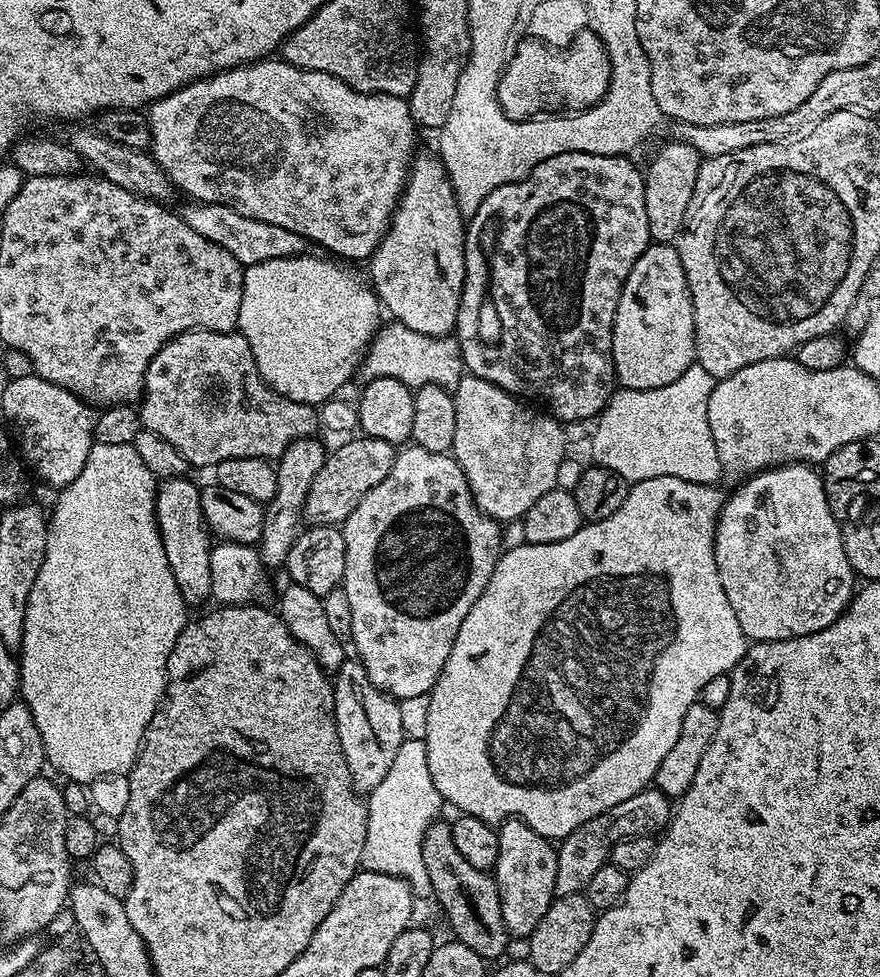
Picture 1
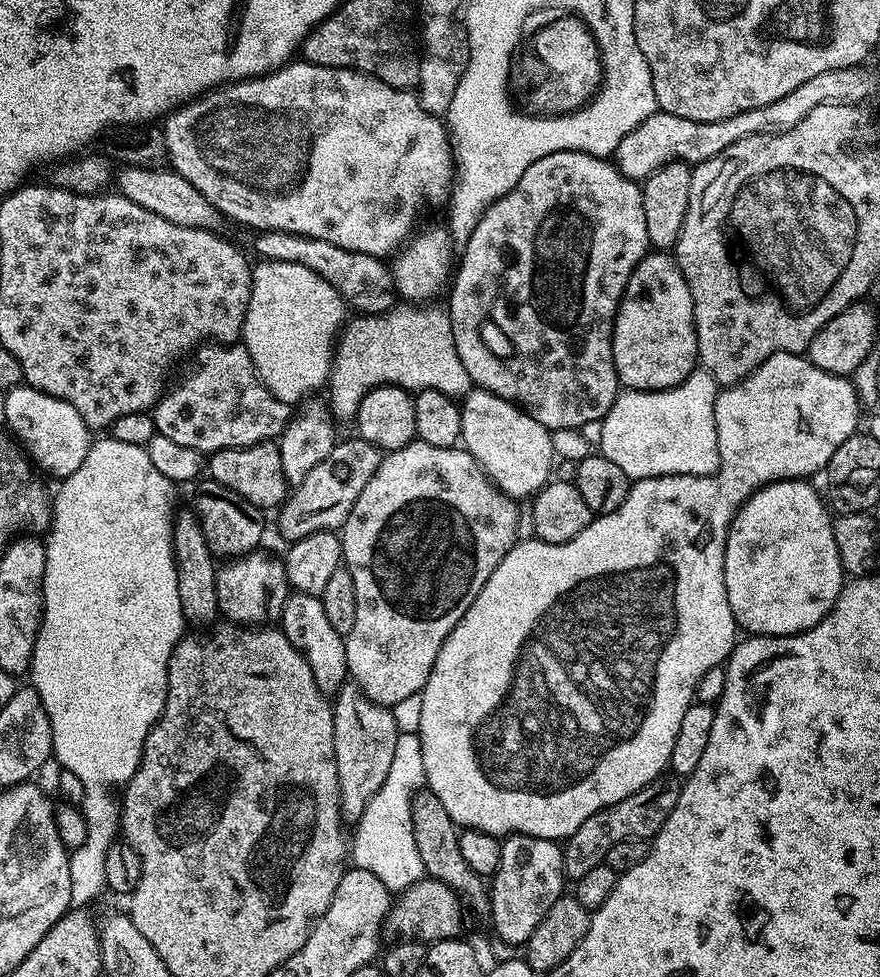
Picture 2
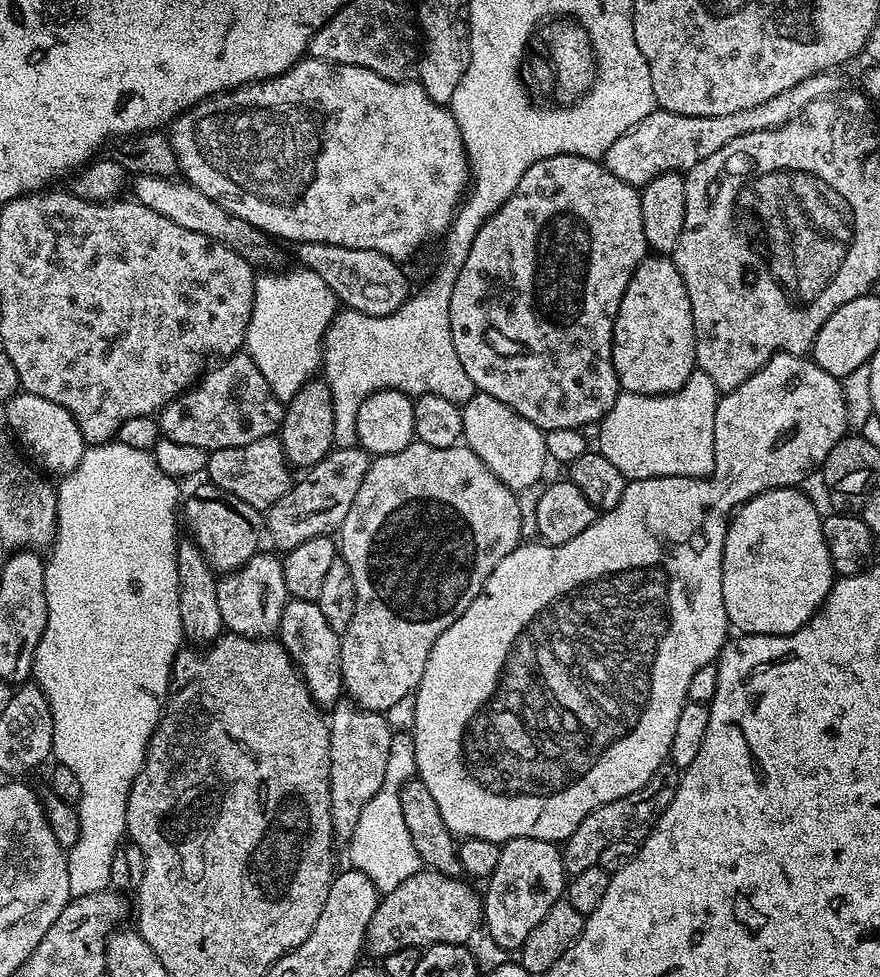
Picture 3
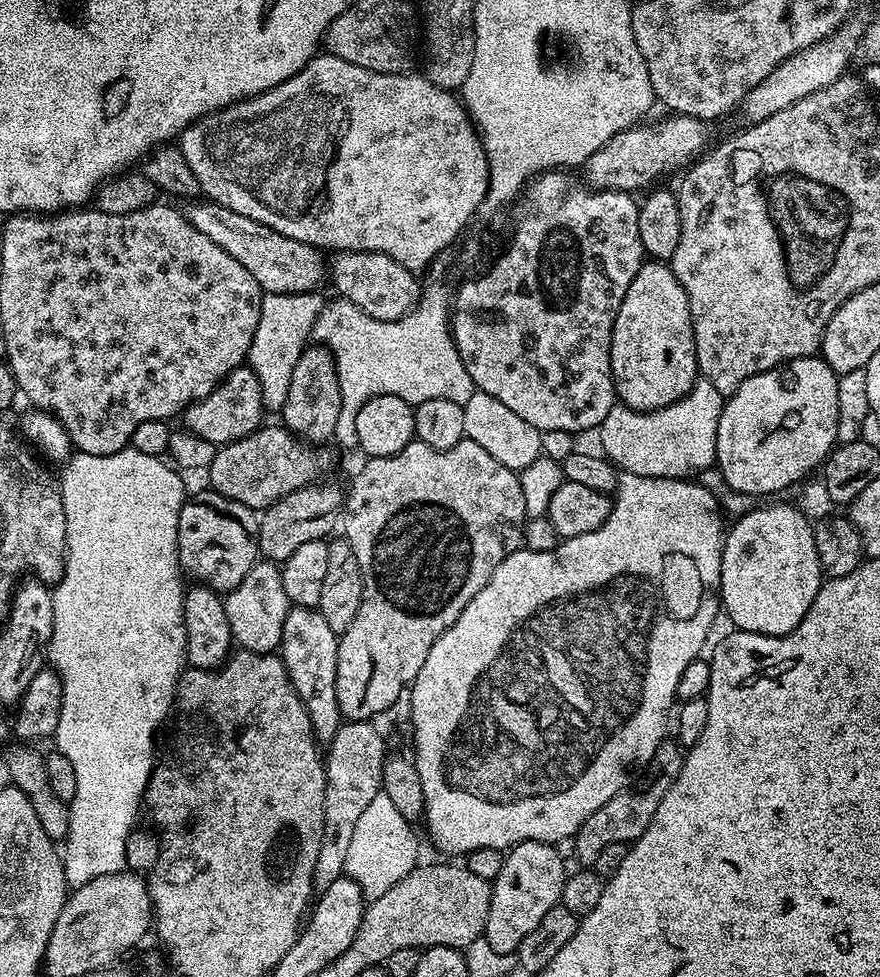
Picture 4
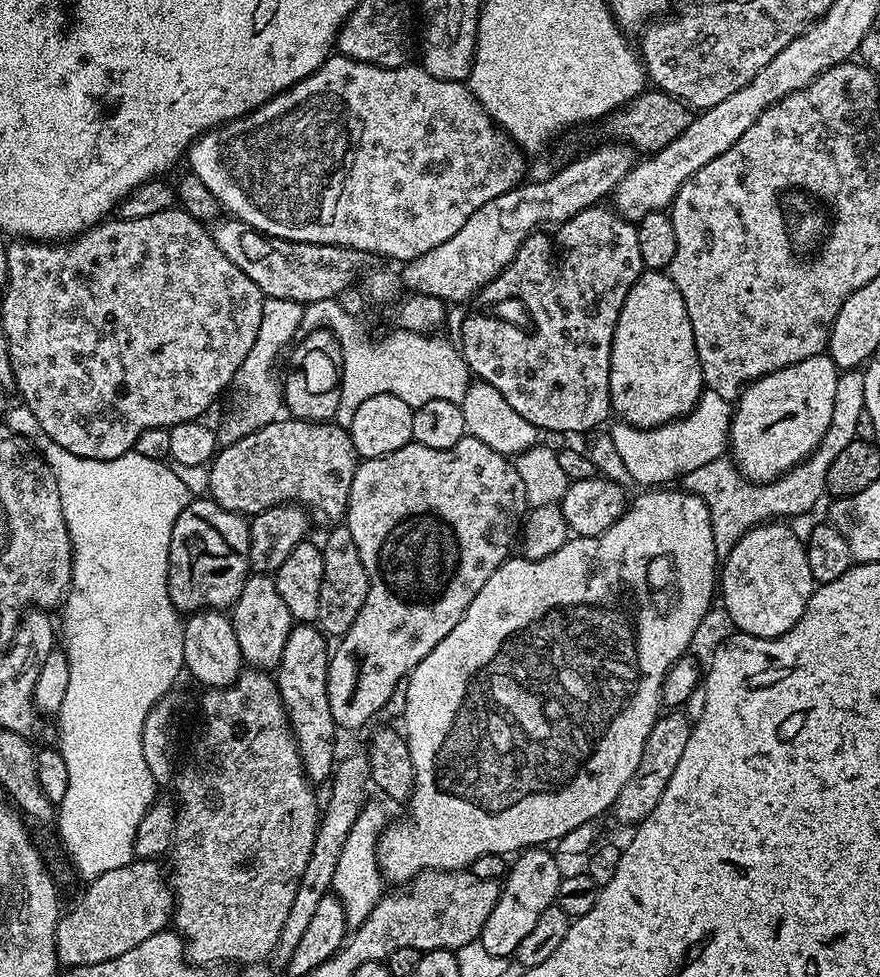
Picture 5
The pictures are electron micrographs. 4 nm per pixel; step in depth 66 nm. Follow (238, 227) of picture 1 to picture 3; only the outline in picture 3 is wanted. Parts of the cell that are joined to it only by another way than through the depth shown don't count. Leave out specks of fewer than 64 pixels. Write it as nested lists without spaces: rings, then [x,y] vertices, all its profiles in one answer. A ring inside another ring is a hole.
[[[322,242],[301,244],[295,249],[303,267],[309,268],[335,294],[344,308],[371,316],[388,316],[395,312],[410,295],[410,287],[404,281],[403,267],[386,254],[374,250],[354,250],[350,246],[334,246]]]

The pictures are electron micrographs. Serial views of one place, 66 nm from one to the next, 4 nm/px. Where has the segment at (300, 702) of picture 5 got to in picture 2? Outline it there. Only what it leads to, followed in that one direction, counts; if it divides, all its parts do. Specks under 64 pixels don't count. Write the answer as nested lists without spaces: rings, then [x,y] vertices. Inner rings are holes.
[[[293,591],[284,604],[278,627],[306,658],[314,674],[314,682],[318,682],[318,686],[326,694],[338,693],[349,679],[346,646],[344,637],[339,636],[334,626],[330,626],[330,622],[326,619],[326,610],[322,610],[320,598],[305,592]]]

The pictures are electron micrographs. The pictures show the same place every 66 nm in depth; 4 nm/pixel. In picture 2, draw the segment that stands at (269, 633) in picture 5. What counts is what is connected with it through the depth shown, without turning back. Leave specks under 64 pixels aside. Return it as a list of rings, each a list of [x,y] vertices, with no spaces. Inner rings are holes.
[[[265,550],[247,552],[245,556],[238,556],[221,563],[216,569],[216,589],[218,590],[219,615],[225,621],[245,626],[264,626],[269,622],[279,621],[284,604],[290,595],[288,575],[284,569],[283,559],[271,556]]]

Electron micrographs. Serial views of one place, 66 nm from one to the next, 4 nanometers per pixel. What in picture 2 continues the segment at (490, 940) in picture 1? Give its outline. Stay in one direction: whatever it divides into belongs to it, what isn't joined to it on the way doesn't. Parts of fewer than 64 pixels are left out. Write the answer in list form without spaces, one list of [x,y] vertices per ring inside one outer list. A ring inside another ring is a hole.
[[[430,790],[423,791],[413,801],[412,818],[414,843],[425,873],[431,879],[444,883],[465,905],[468,903],[472,908],[487,909],[490,904],[489,889],[482,877],[474,874],[474,870],[470,870],[470,865],[462,858],[462,850],[458,850],[461,829],[452,821],[450,814],[446,814],[446,806],[442,806],[442,802],[438,802]]]

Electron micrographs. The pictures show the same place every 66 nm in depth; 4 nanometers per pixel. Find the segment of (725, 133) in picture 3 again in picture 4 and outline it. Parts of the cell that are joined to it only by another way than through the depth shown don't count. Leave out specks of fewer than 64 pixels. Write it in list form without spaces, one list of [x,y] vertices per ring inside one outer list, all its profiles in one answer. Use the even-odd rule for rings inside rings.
[[[675,114],[667,118],[669,120],[662,121],[657,128],[633,126],[614,134],[614,138],[606,142],[606,146],[594,150],[594,154],[590,154],[588,161],[583,164],[583,179],[596,190],[605,188],[615,192],[636,194],[639,193],[639,188],[647,189],[647,184],[663,172],[668,172],[671,168],[683,169],[689,161],[699,157],[709,147],[709,125],[705,121],[693,116]]]

